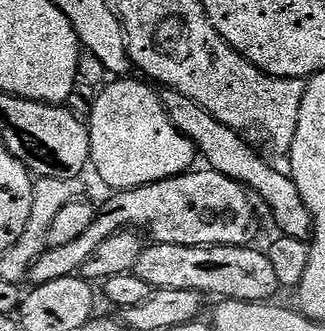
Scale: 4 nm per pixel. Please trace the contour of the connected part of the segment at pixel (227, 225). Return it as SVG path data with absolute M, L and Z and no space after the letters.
M201 167L197 173L185 171L153 185L116 191L111 196L104 206L99 206L90 227L72 243L46 248L28 269L29 286L79 274L90 255L115 233L145 229L157 245L248 245L256 233L256 209L249 190L239 181L207 167Z

